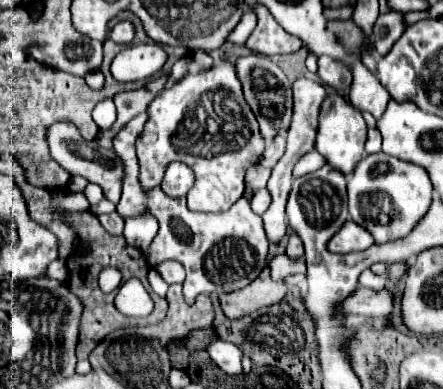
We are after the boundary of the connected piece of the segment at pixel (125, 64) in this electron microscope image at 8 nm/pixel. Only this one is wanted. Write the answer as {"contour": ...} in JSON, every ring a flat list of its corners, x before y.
{"contour":[[158,44,126,46,112,62,112,76,123,83,150,78,162,70,164,62,166,52]]}

